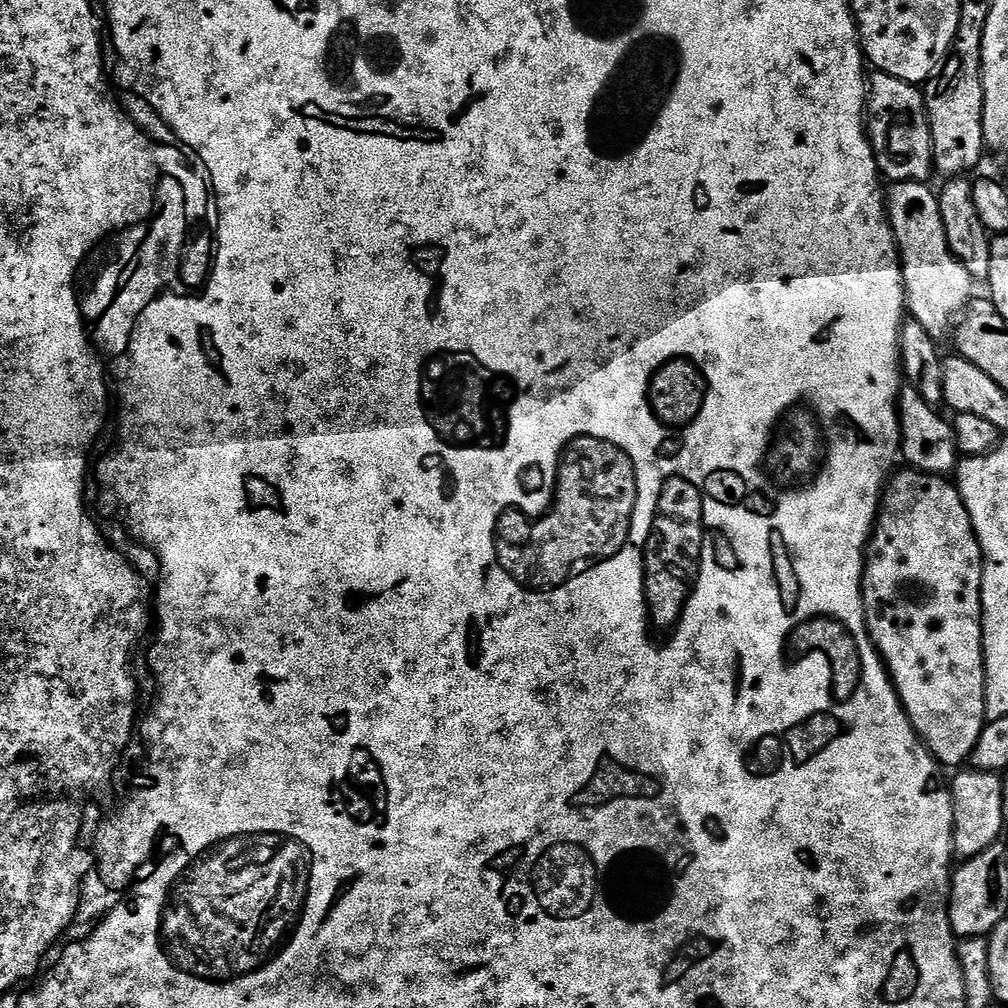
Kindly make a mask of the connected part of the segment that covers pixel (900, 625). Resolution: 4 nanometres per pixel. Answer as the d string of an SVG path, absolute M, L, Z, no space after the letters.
M915 470L897 471L887 481L884 495L880 501L880 510L876 514L876 526L872 530L872 538L868 542L864 558L864 617L868 623L868 637L879 652L888 677L903 706L905 714L910 718L920 741L927 746L936 763L945 769L959 769L969 763L974 746L978 746L978 738L986 723L984 715L984 635L982 634L982 574L984 573L984 555L976 537L974 526L970 522L970 514L960 497L959 487L951 479L942 476L928 476L925 472Z

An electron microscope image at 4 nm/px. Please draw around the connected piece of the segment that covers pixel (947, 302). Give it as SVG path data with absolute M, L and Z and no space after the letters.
M918 180L893 183L887 189L886 203L888 221L900 251L907 315L918 321L932 340L943 342L947 336L949 339L954 325L973 299L974 277L954 258L942 226L939 195L928 187L927 183Z

